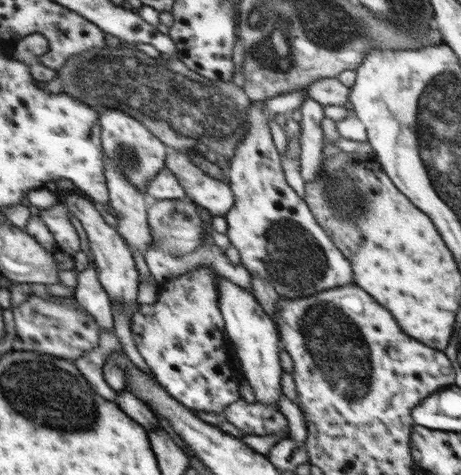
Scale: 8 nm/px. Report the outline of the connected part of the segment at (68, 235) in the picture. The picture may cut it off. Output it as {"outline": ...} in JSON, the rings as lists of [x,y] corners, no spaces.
{"outline":[[[59,202],[55,206],[41,209],[38,216],[53,234],[59,249],[73,258],[75,253],[81,250],[81,239],[79,233],[75,231],[73,223],[69,220],[68,212],[70,209]]]}

